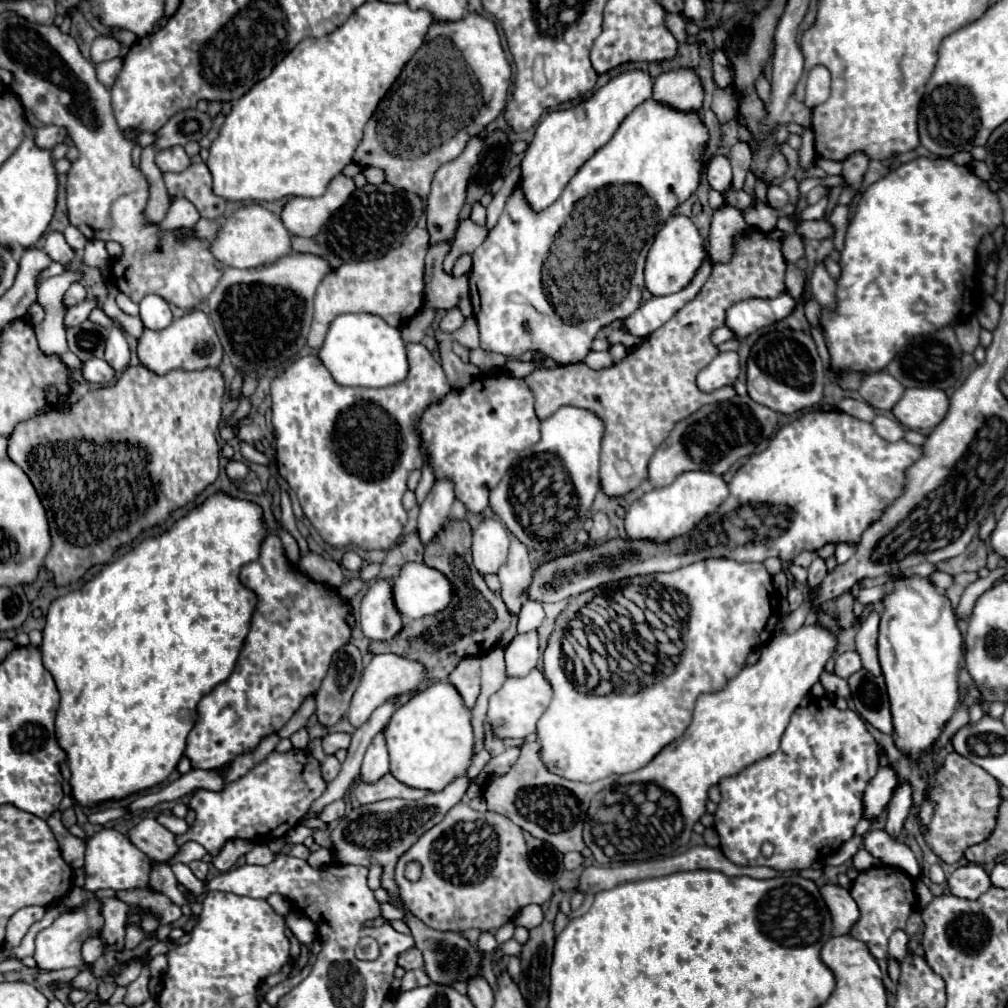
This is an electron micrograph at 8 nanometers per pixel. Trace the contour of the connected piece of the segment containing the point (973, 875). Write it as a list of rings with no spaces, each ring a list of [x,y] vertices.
[[[962,865],[948,877],[950,893],[964,899],[978,899],[992,885],[988,873],[980,865]]]

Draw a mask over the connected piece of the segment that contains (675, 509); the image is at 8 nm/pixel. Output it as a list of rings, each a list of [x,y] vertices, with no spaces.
[[[686,471],[662,489],[652,489],[644,497],[636,499],[626,513],[626,533],[630,539],[654,539],[668,541],[678,535],[694,529],[708,513],[714,513],[716,507],[728,497],[728,485],[716,473],[704,471]]]

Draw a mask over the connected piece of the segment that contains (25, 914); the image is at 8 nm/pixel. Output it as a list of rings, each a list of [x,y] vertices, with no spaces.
[[[24,907],[18,909],[10,919],[8,919],[8,927],[6,927],[6,947],[18,947],[22,937],[26,935],[28,927],[36,921],[40,921],[44,917],[44,907]]]

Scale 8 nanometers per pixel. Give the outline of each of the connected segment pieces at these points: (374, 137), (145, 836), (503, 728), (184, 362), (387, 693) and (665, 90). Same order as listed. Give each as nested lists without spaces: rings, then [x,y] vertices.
[[[468,13],[460,21],[450,23],[432,23],[424,45],[414,53],[406,63],[386,97],[380,101],[376,113],[364,127],[364,139],[354,151],[356,165],[372,165],[384,171],[386,183],[396,185],[398,189],[416,193],[418,197],[428,197],[430,181],[436,169],[452,159],[456,159],[466,141],[484,131],[490,121],[506,105],[506,93],[510,87],[510,65],[500,45],[500,35],[496,25],[482,15]]]
[[[142,819],[128,831],[128,839],[156,863],[166,863],[178,851],[174,833],[162,827],[156,819]]]
[[[532,669],[524,677],[508,677],[506,683],[490,697],[488,725],[496,737],[528,737],[536,731],[536,721],[552,699],[552,687],[540,669]]]
[[[192,309],[186,315],[174,319],[166,329],[162,331],[150,331],[144,329],[144,335],[138,341],[138,357],[140,363],[158,373],[164,375],[172,369],[186,369],[186,371],[194,371],[194,369],[208,369],[208,367],[218,367],[222,363],[222,345],[220,339],[216,337],[216,331],[212,327],[210,317],[200,311],[200,309]]]
[[[392,653],[374,655],[372,661],[364,667],[360,685],[356,687],[356,691],[352,695],[352,701],[350,701],[350,707],[348,707],[348,713],[346,713],[348,721],[354,727],[360,727],[364,721],[368,721],[368,717],[372,715],[372,711],[378,705],[382,705],[388,697],[400,695],[400,693],[410,693],[410,691],[418,689],[418,685],[422,681],[424,681],[424,667],[420,663],[404,659],[404,657],[398,657],[398,655],[392,655]]]
[[[692,67],[664,71],[654,83],[652,99],[684,111],[698,111],[702,107],[704,89],[698,73]]]

